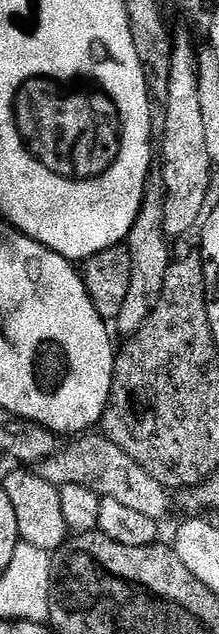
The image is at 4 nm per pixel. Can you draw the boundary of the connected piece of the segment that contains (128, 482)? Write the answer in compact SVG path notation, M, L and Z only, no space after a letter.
M86 434L75 444L65 445L57 455L40 465L40 474L44 482L52 482L52 486L62 489L64 486L82 486L108 500L121 502L147 518L162 522L170 512L171 493L162 487L156 478L141 468L135 460L128 458L120 446L116 446L105 435Z

